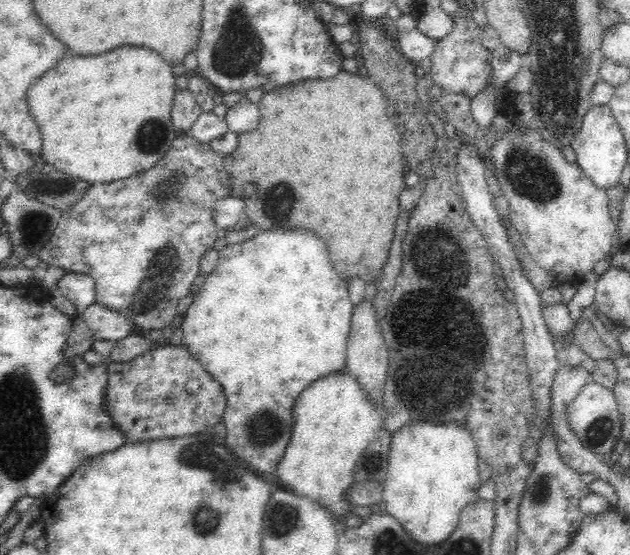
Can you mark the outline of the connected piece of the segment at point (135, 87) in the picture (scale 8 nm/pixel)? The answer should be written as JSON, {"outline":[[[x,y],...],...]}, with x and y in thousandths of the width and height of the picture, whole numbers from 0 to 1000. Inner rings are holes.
{"outline":[[[187,83],[168,97],[114,101],[111,94],[41,166],[44,202],[54,213],[63,241],[63,281],[73,295],[100,314],[146,330],[171,330],[203,321],[238,303],[270,267],[286,238],[273,223],[273,175],[279,159],[271,115],[238,86]]]}

